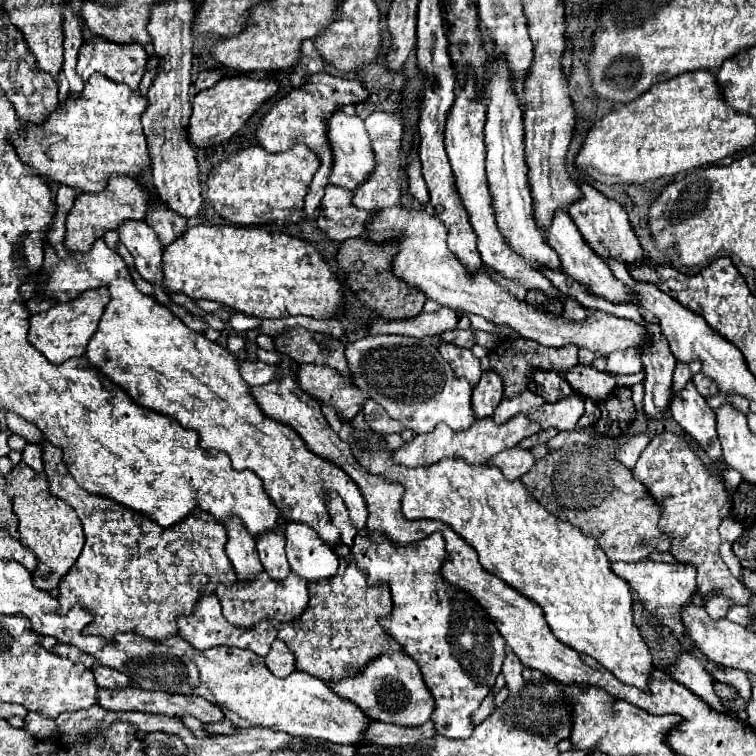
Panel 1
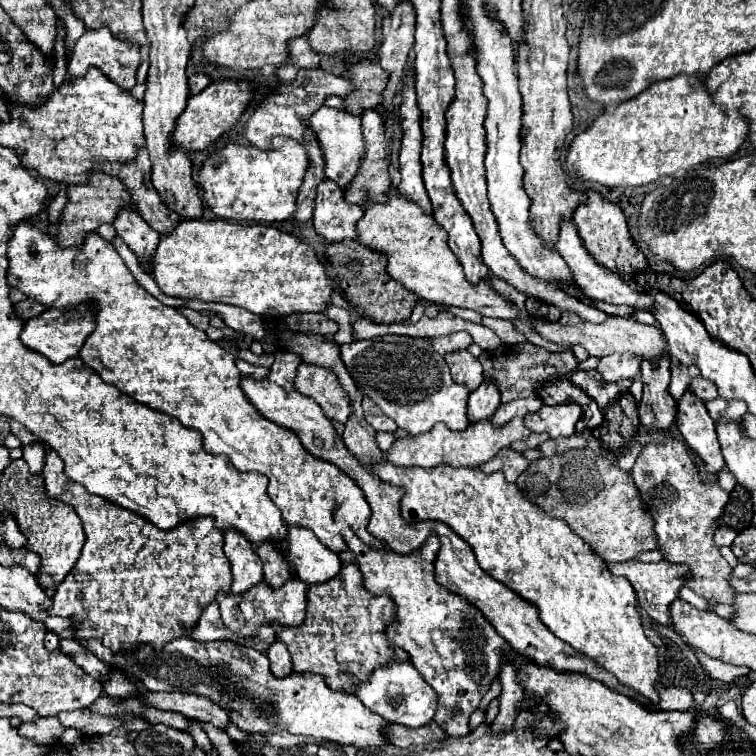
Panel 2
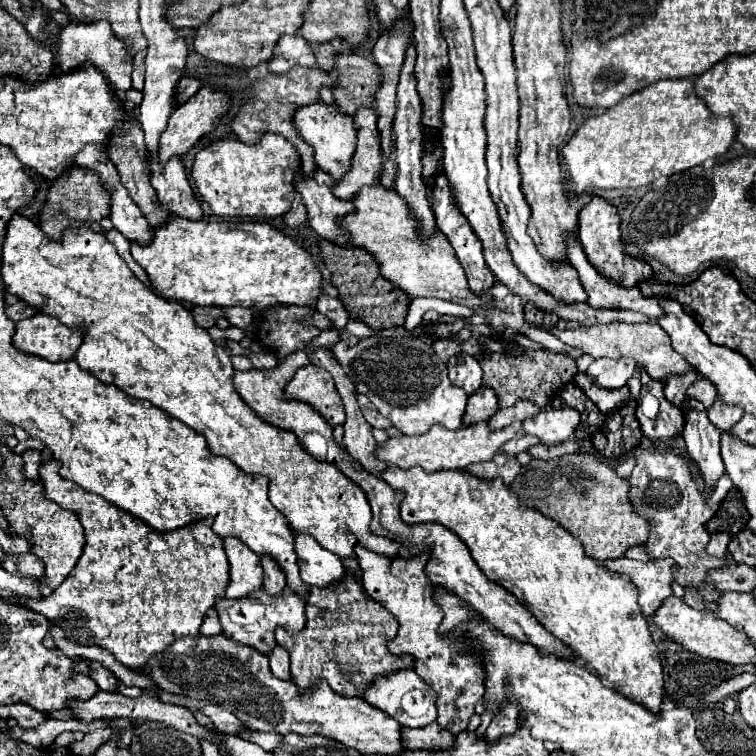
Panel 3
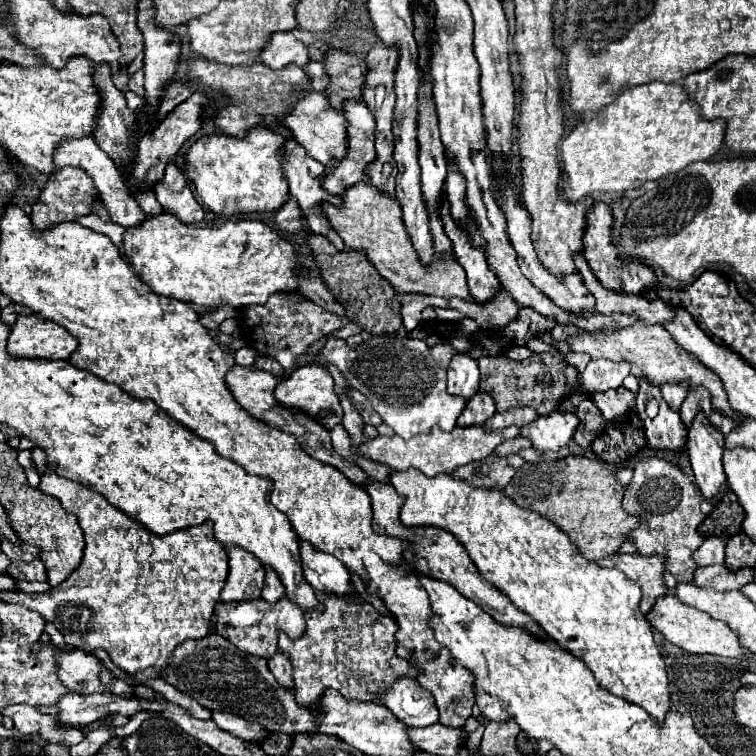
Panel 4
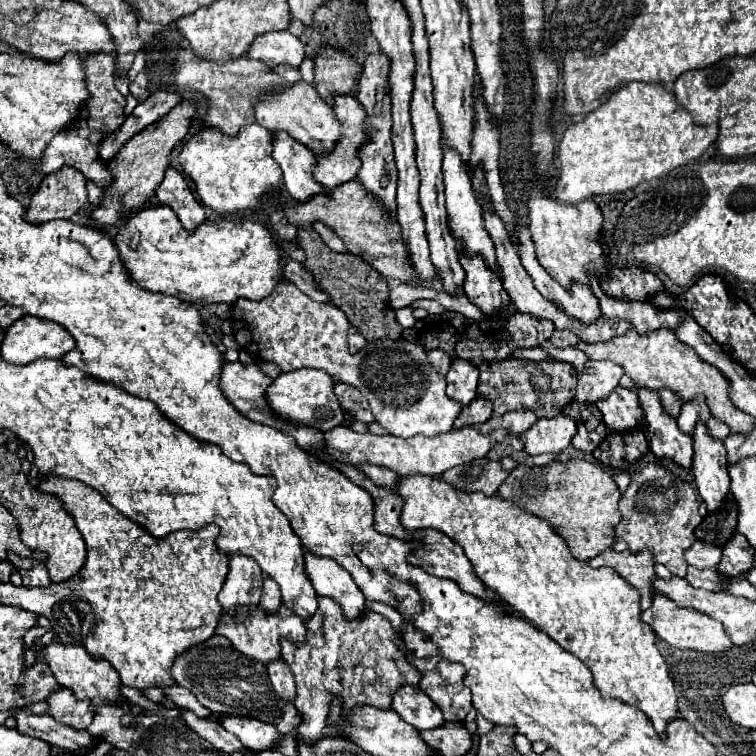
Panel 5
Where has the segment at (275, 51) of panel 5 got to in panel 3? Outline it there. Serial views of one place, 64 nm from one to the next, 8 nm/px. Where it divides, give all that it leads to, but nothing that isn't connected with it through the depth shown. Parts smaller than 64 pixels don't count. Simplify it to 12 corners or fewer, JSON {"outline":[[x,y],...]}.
{"outline":[[298,34],[280,38],[274,74],[294,66],[316,66],[310,44]]}

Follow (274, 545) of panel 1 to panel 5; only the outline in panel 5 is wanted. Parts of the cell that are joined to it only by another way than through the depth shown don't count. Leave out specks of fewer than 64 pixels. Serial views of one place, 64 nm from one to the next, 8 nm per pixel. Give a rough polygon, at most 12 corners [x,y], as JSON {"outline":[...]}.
{"outline":[[264,578],[260,606],[276,612],[282,604],[280,586]]}

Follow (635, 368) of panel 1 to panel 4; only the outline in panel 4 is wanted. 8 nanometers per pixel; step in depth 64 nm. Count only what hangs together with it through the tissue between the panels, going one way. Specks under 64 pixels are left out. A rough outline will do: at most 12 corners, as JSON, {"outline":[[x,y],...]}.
{"outline":[[592,360],[580,374],[580,390],[620,388],[628,362]]}

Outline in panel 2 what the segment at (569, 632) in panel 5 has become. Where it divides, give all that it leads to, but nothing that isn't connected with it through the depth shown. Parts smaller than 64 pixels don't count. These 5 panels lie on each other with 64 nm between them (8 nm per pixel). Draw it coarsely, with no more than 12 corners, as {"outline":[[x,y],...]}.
{"outline":[[398,468],[554,636],[656,704],[636,592],[504,474]]}

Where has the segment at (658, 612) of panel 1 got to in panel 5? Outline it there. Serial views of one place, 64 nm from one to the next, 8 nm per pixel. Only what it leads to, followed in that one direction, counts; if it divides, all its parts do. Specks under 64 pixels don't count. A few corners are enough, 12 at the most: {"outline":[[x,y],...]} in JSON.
{"outline":[[616,552],[588,560],[610,566],[640,590],[640,608],[652,604],[656,578],[650,552]]}

